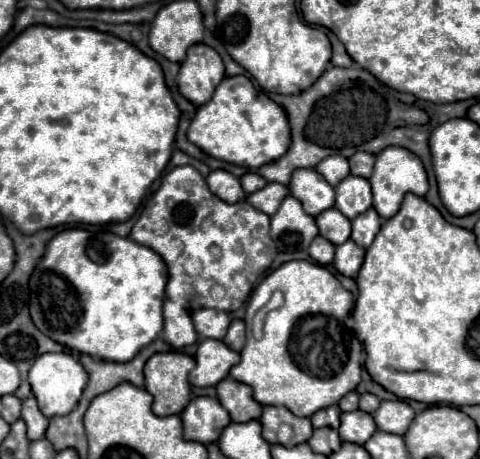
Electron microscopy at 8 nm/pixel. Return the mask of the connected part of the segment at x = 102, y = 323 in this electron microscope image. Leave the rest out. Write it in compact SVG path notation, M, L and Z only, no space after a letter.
M65 229L47 243L47 251L39 261L41 271L51 271L59 275L65 283L63 295L55 291L53 301L33 301L31 317L35 327L49 335L53 341L105 361L127 363L131 361L141 347L149 345L163 328L163 302L167 285L167 267L165 261L149 247L119 237L113 233L91 233L85 229Z

